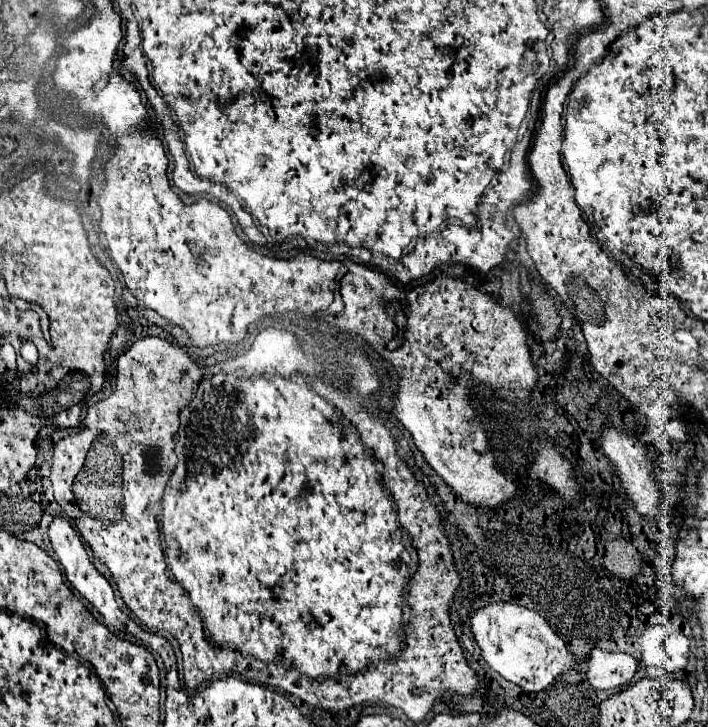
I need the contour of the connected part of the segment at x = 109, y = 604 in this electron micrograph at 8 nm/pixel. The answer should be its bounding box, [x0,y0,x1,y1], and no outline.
[49,516,141,636]

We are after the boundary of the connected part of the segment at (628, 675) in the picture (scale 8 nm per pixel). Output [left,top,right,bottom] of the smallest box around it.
[589,648,637,690]

